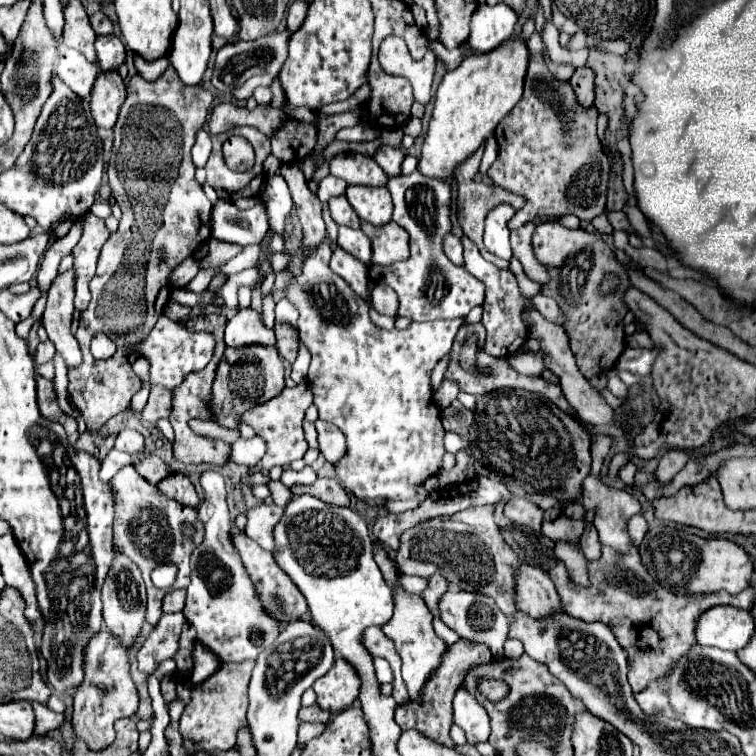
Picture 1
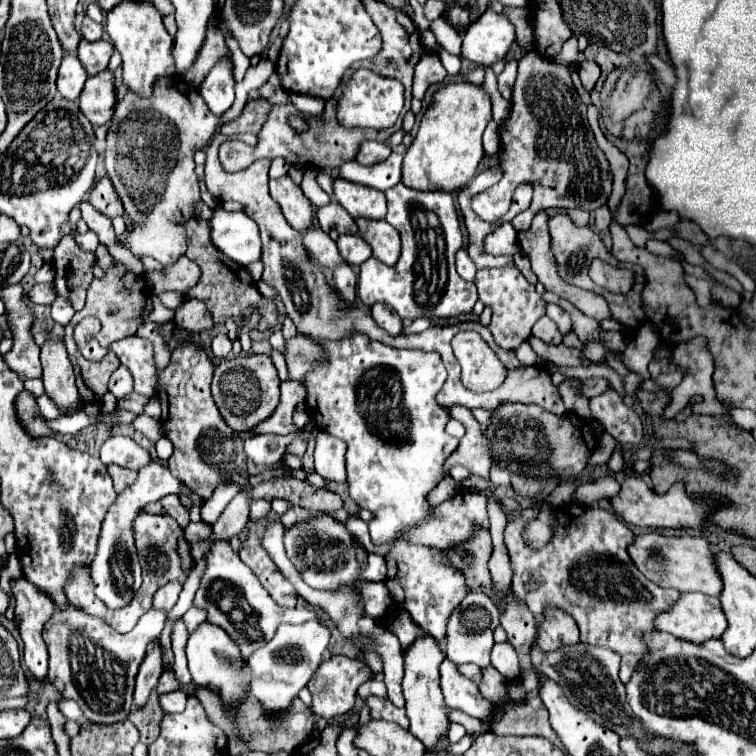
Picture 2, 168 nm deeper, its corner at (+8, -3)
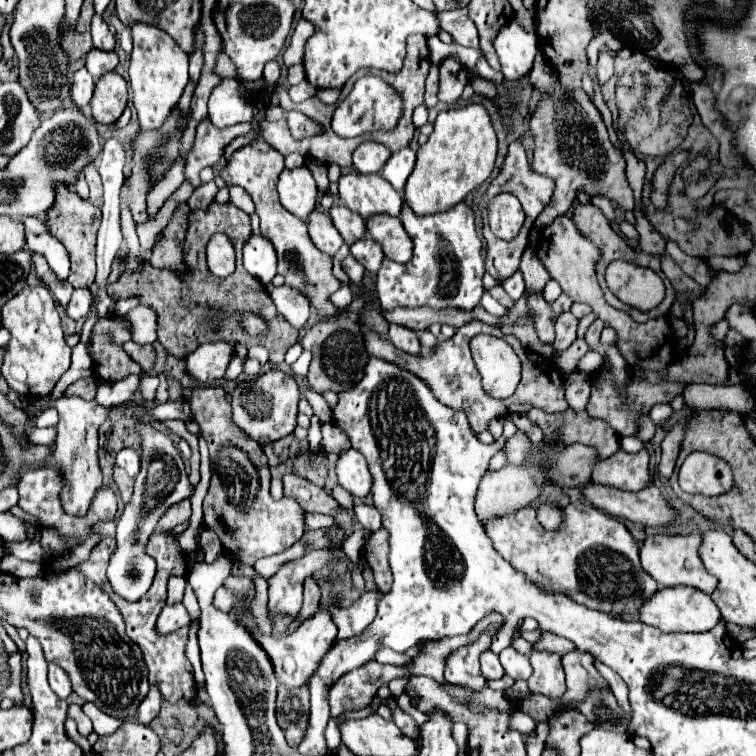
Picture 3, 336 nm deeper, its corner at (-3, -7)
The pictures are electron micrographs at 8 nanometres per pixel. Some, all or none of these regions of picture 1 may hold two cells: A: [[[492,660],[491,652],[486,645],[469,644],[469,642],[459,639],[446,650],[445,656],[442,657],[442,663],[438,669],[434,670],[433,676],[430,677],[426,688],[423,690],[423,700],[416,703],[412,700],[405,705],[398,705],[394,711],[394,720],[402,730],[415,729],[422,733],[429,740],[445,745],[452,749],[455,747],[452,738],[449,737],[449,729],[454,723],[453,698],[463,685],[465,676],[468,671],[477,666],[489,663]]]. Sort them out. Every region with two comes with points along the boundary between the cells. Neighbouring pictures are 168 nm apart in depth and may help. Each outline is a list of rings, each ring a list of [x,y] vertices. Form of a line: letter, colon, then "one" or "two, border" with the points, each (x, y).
A: one

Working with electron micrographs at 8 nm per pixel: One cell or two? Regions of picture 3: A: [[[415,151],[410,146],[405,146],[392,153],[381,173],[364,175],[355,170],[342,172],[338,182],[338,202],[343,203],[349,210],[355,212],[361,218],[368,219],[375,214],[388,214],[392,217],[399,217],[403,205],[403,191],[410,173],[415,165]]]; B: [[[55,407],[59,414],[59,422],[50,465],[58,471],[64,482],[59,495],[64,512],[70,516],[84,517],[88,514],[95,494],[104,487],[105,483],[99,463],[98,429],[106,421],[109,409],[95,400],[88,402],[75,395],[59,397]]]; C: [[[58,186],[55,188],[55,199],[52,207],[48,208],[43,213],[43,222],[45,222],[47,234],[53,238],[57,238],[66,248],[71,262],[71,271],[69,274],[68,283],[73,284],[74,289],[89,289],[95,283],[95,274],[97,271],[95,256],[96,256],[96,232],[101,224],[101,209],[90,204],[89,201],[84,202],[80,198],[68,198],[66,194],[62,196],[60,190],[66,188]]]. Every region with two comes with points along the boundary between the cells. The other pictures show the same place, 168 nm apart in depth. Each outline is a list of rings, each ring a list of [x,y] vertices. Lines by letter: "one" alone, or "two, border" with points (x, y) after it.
A: two, border (381, 173), (390, 184), (401, 194)
B: one
C: one

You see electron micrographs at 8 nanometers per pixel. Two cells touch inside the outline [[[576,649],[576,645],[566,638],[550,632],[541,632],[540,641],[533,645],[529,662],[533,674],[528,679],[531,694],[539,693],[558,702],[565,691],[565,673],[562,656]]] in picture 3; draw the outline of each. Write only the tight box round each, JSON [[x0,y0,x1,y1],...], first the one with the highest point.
[[533,632,576,656],[528,650,565,702]]

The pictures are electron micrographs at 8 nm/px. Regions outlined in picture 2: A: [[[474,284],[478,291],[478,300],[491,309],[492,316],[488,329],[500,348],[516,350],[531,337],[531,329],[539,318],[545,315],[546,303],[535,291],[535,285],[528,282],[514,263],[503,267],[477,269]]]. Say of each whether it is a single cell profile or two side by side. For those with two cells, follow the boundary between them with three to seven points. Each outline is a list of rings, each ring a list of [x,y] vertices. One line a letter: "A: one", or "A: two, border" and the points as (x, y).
A: one

